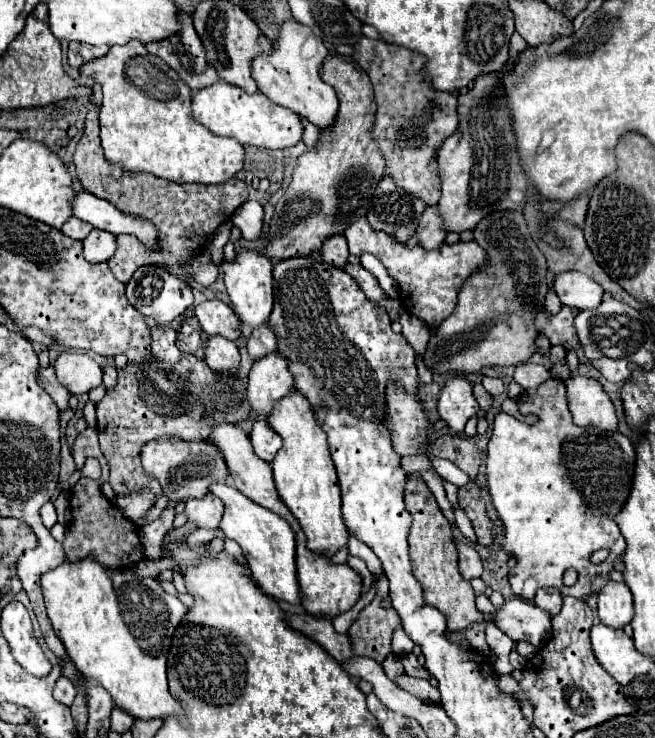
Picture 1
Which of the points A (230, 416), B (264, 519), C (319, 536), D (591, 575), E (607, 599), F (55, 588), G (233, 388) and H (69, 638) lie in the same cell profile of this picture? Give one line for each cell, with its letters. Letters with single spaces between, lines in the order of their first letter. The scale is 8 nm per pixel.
A G
B
C
D
E
F H

